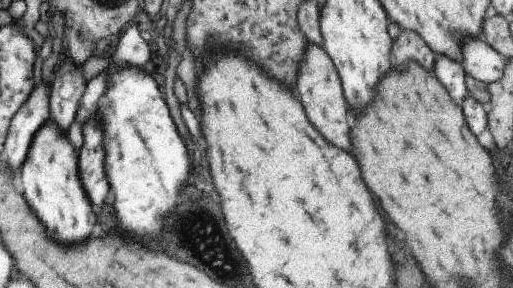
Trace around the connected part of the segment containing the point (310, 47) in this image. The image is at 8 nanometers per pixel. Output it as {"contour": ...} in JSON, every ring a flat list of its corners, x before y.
{"contour":[[307,41,305,45,305,53,301,57,301,61,297,63,297,93,301,95,301,107,309,119,309,123,313,123,313,127,317,129,317,133,333,147,343,149,343,151,351,151,351,139,349,139,349,115,347,115,347,103,343,97,341,83,336,73,336,69,329,59,329,55,325,53,323,47,317,47,313,43]]}

